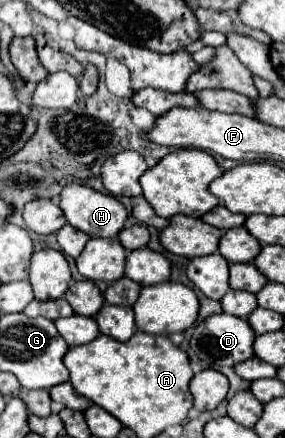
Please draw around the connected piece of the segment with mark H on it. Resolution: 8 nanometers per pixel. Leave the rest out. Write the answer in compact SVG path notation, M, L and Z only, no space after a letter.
M73 182L73 184L67 184L67 188L63 188L59 198L61 198L59 206L61 206L67 222L73 228L89 234L91 238L113 238L125 226L127 210L125 210L125 206L117 198L113 198L109 194L101 194L101 192L97 192L97 190L89 188L89 186Z

